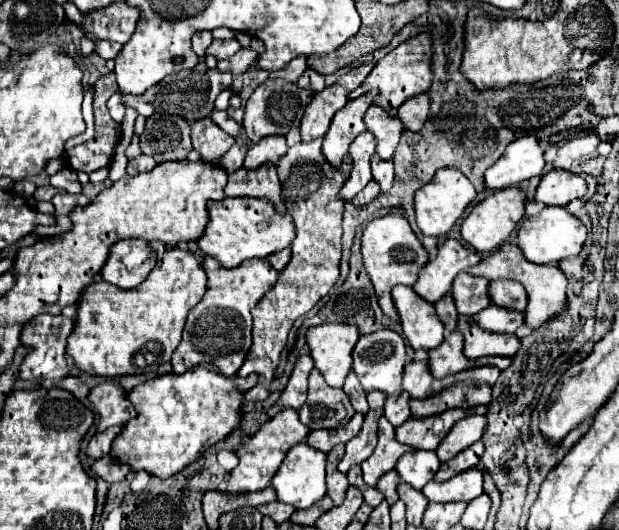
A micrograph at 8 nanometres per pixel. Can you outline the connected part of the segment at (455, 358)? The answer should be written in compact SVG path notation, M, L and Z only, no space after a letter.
M459 331L447 333L445 341L429 351L429 369L435 379L443 379L447 375L459 373L469 367L495 365L499 369L507 369L511 365L511 357L483 357L483 359L467 359L463 355L463 335Z

